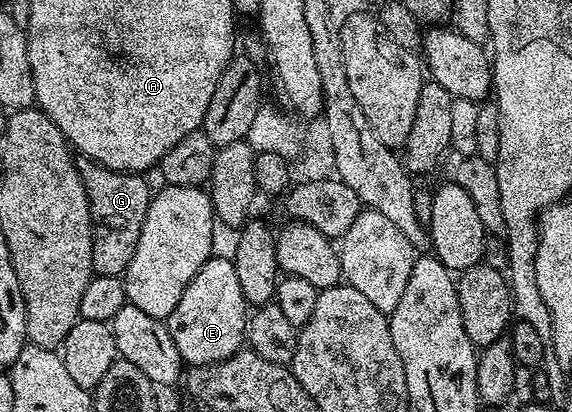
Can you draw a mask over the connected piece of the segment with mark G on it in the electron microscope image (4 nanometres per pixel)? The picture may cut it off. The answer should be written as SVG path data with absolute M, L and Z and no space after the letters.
M79 156L75 165L91 207L94 275L122 277L133 258L145 214L151 205L153 188L143 181L142 175L134 172L114 172L112 168L98 164L87 156Z

